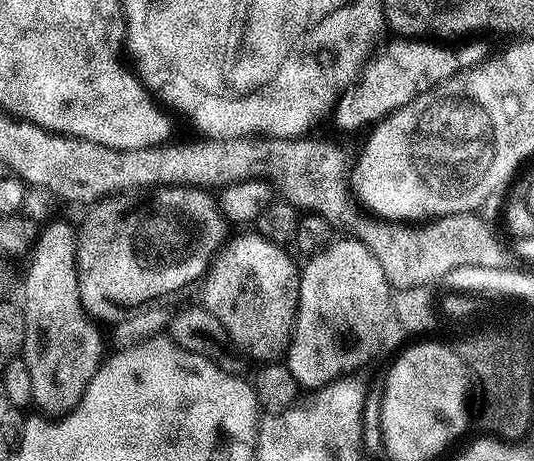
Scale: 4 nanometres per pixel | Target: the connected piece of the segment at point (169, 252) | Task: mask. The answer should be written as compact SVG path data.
M159 187L152 192L153 195L146 203L141 203L136 207L133 203L128 203L128 198L122 197L120 194L110 195L101 199L97 203L92 204L88 208L89 211L85 215L85 220L82 221L81 227L76 232L77 237L77 284L79 285L79 297L83 309L89 315L90 319L100 321L102 324L109 325L114 322L113 307L129 307L125 309L137 309L142 305L152 304L154 301L161 301L164 295L169 295L172 291L177 291L180 287L185 287L188 283L196 284L198 280L208 271L210 262L214 255L221 250L226 242L227 234L225 235L225 227L227 221L221 215L221 208L218 200L213 199L208 190L199 187Z

